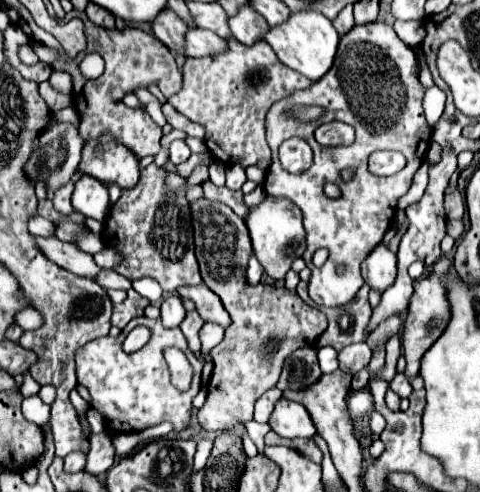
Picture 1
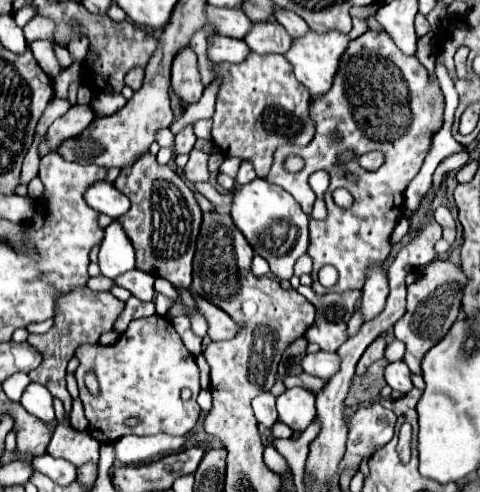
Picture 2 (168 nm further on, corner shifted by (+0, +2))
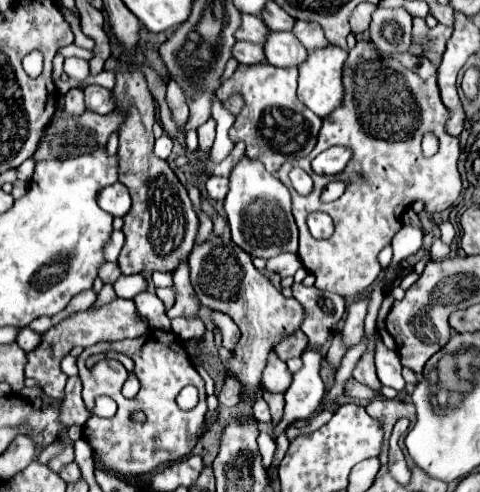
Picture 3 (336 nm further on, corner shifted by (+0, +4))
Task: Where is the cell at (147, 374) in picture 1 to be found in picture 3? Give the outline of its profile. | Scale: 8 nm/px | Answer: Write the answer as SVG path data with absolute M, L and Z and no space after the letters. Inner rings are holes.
M154 329L154 333L148 331L144 337L116 341L112 343L112 349L132 357L132 361L136 363L134 373L140 379L140 391L134 399L126 399L122 395L122 385L126 381L124 365L120 365L118 361L100 361L92 369L88 369L84 365L88 349L84 349L84 353L78 357L80 379L84 385L82 399L88 411L94 409L96 395L108 395L118 403L118 411L114 417L104 419L92 415L82 427L82 437L90 443L90 447L96 453L102 455L102 465L122 475L140 475L140 473L150 473L152 469L156 469L166 461L188 455L198 441L198 431L204 425L204 415L208 407L206 407L204 381L196 373L188 353L184 353L184 341L180 341L180 337L176 337L172 331ZM186 385L194 385L200 391L200 401L190 411L182 411L176 403L176 395ZM132 411L144 411L146 423L132 423L130 421Z

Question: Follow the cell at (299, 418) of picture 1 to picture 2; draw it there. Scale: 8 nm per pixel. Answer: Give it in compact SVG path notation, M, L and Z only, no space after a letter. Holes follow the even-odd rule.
M306 387L286 389L278 399L278 419L292 431L304 431L316 417L316 393Z

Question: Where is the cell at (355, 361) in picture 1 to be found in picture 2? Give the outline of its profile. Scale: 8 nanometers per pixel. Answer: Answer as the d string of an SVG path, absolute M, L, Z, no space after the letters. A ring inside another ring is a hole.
M318 351L314 355L304 355L304 359L300 361L300 367L304 373L326 381L340 369L340 357L336 353Z

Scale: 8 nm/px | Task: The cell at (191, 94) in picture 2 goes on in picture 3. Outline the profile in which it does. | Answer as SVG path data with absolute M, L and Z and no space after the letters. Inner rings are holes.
M168 81L168 91L166 91L166 103L174 115L174 121L178 123L178 129L182 129L182 125L188 119L188 105L186 105L186 95L182 91L182 87L176 81Z

